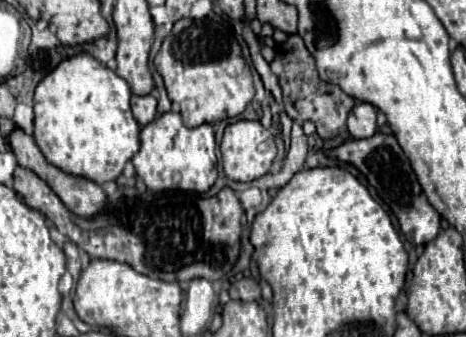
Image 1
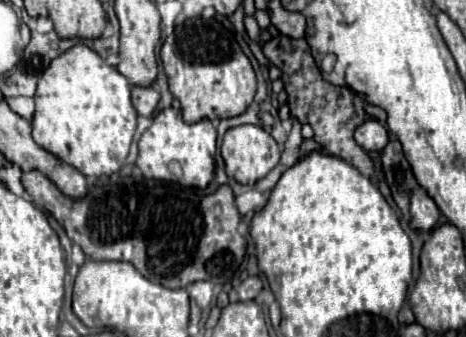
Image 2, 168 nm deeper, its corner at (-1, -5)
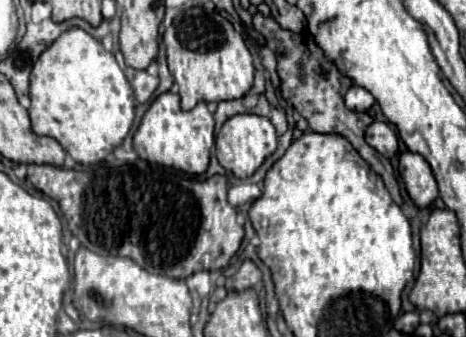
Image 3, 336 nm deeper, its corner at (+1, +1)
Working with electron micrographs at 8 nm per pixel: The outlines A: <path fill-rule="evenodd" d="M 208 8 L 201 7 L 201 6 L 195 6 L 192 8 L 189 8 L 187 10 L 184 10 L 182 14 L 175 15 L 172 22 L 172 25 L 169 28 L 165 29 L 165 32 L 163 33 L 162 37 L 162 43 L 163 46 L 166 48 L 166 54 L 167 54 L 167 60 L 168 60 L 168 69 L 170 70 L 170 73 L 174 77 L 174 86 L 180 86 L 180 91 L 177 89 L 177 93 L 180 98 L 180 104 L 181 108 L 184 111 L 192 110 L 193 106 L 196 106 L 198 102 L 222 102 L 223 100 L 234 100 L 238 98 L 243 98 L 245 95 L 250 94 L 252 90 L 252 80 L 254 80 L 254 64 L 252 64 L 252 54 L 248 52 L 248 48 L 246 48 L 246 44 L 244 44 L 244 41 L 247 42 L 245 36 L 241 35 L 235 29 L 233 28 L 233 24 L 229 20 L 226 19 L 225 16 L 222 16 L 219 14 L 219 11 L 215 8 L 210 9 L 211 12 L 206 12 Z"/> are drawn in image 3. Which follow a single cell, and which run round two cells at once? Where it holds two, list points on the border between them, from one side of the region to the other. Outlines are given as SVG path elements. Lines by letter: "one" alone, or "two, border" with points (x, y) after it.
A: one

